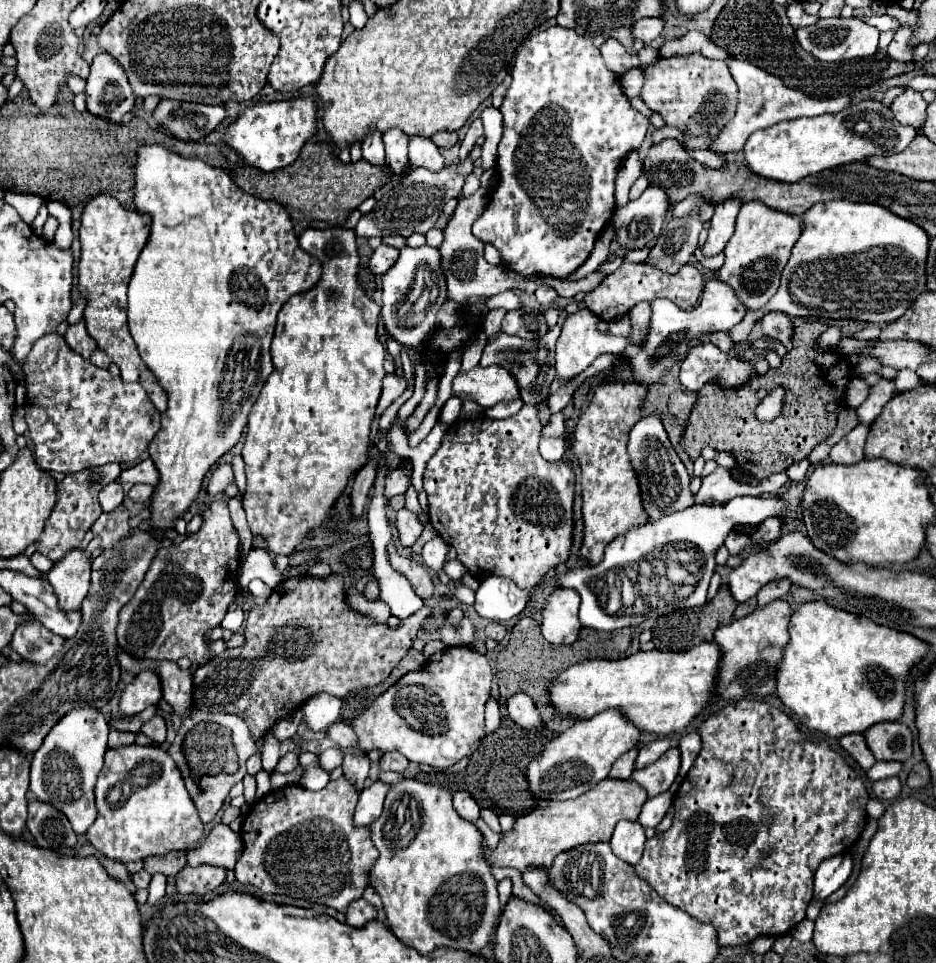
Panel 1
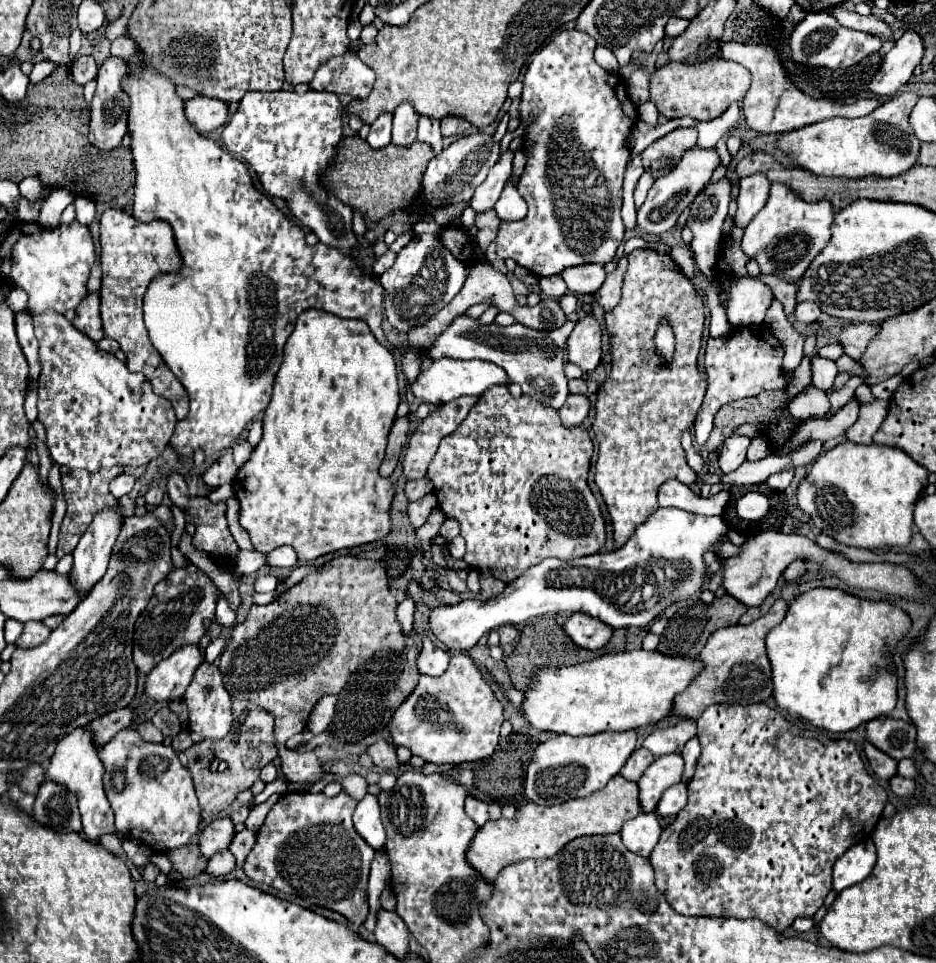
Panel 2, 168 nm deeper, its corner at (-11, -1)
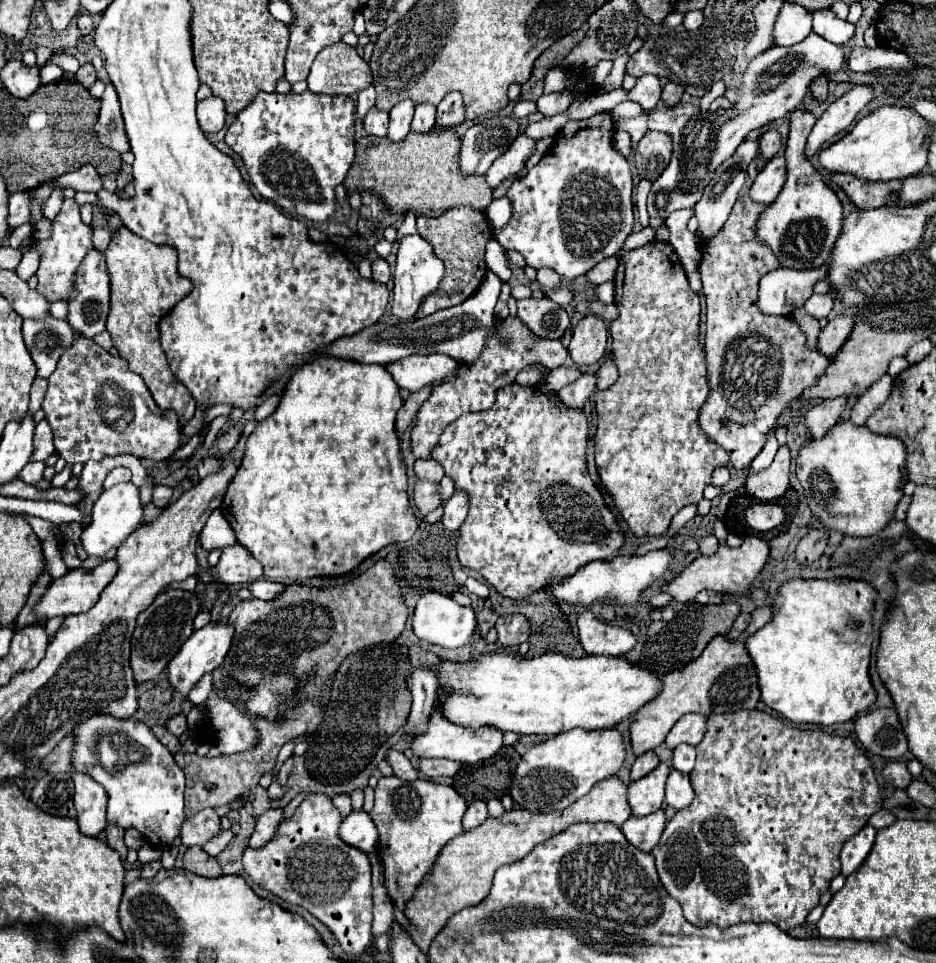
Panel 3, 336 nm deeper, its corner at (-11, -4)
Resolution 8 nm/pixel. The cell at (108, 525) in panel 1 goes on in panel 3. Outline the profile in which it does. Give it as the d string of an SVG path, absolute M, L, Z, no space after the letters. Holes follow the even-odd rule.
M155 486L155 490L153 490L153 504L157 508L169 506L171 498L173 498L173 490L169 486Z

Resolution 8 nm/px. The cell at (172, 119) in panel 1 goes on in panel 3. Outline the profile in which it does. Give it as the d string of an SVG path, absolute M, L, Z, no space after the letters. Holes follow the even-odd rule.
M209 96L197 104L197 120L205 134L219 132L225 126L225 104L217 96Z

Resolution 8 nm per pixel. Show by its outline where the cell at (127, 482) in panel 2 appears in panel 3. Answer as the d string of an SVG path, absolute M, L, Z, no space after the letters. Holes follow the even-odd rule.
M115 468L115 470L111 470L111 472L107 474L107 478L105 478L105 482L103 482L103 488L109 490L111 486L115 486L115 484L119 484L119 482L129 482L129 480L131 480L129 468Z

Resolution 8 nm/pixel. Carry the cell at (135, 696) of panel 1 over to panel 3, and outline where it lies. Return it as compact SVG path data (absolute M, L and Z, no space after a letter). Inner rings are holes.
M221 622L207 624L199 630L195 630L191 634L191 638L181 646L177 656L169 662L169 682L171 682L171 686L187 696L189 690L201 680L203 674L213 672L215 668L219 668L223 664L223 660L225 660L229 648L231 648L233 634L235 634L235 628L231 624L221 624Z

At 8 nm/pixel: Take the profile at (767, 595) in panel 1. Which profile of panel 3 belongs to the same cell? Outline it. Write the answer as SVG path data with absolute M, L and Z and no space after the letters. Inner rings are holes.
M811 528L797 544L797 560L799 564L811 564L813 560L817 560L827 546L829 540L829 530L825 528Z

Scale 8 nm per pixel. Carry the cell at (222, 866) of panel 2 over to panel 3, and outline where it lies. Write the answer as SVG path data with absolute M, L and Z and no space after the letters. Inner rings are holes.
M221 830L221 834L213 836L211 842L203 846L203 850L205 850L209 856L219 856L219 854L225 850L225 846L231 842L233 836L235 836L235 834L233 834L231 830Z

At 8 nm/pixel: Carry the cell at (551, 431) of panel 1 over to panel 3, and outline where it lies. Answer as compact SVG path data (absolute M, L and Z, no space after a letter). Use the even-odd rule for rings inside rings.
M595 370L583 372L577 380L559 390L559 398L571 408L583 408L585 400L597 390L595 384L597 384L597 372Z

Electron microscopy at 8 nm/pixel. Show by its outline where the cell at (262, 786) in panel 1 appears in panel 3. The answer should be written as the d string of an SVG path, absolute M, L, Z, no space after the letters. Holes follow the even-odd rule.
M271 808L267 810L259 820L257 820L257 826L255 826L255 832L249 840L249 846L251 848L263 848L267 842L273 840L279 824L283 820L283 812L277 810L277 808Z

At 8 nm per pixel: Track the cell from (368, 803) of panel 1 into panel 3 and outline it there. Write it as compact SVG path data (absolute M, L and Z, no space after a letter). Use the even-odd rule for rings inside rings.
M365 810L351 812L339 826L339 838L363 852L371 852L377 846L377 828Z

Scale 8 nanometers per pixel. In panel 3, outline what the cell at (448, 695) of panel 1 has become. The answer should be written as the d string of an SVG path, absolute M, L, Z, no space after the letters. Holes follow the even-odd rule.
M437 708L431 714L427 732L411 740L411 750L419 758L449 758L449 760L459 760L463 764L483 762L483 760L495 756L501 750L501 746L503 746L503 732L501 730L495 730L491 726L483 726L479 730L457 726L457 724L449 722L445 716L441 716L441 712Z

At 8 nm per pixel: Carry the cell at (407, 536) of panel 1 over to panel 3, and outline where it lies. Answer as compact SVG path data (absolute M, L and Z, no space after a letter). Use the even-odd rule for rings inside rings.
M417 480L417 484L415 484L415 506L423 516L427 516L437 506L441 506L439 484L433 484L427 480Z

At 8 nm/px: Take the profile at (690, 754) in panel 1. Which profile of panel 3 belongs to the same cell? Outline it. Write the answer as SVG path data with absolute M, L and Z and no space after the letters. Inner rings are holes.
M681 744L673 750L673 768L675 770L689 774L693 770L693 764L695 764L695 748L693 746Z

